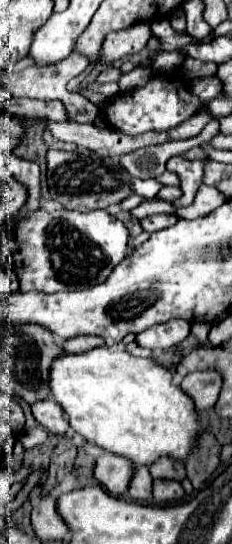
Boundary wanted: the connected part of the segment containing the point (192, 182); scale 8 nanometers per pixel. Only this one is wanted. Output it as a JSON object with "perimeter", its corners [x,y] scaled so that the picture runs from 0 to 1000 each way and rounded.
{"perimeter":[[[754,285],[720,296],[720,311],[772,322],[789,351],[780,366],[737,371],[750,381],[797,381],[832,371],[836,358],[875,338],[879,305],[897,296],[897,292],[815,296],[789,292],[780,285]]]}

